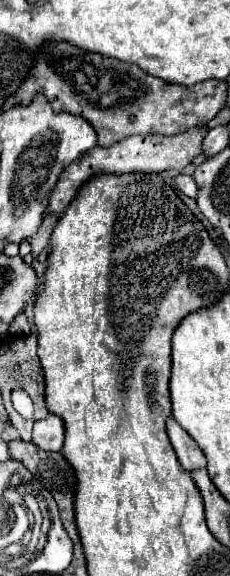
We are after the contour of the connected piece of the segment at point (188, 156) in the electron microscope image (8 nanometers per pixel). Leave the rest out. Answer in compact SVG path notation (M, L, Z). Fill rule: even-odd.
M194 126L192 130L184 130L180 134L172 136L132 136L132 138L122 138L120 142L102 148L94 146L88 150L88 154L82 154L80 160L72 162L64 174L60 174L60 182L56 182L56 190L52 190L52 198L48 198L48 212L50 214L62 214L68 206L68 202L76 196L78 188L90 180L98 172L112 172L112 174L124 174L124 172L164 172L164 170L184 170L192 160L202 152L202 140L204 134L208 134L206 126Z

